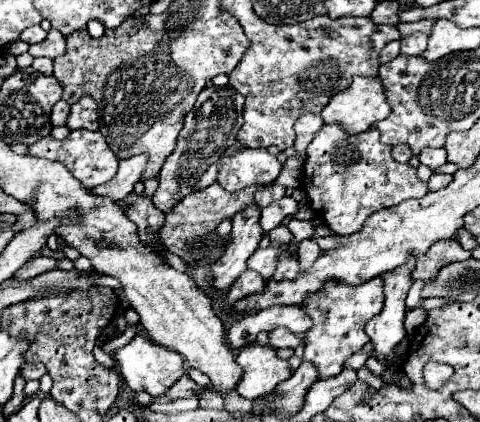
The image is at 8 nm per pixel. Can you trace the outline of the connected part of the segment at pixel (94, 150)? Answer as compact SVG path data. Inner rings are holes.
M73 130L69 138L65 140L55 140L51 136L45 136L37 144L29 146L29 154L39 156L39 158L59 160L61 164L69 168L69 172L73 172L73 176L77 176L77 180L81 180L81 184L93 186L93 188L97 184L105 184L107 180L111 180L115 176L117 162L119 162L113 150L107 146L101 132L89 132L89 130Z

